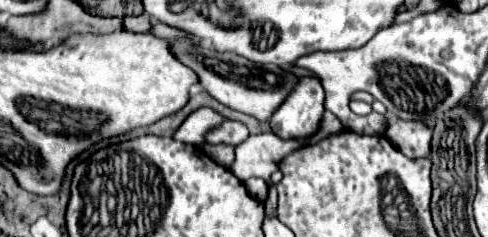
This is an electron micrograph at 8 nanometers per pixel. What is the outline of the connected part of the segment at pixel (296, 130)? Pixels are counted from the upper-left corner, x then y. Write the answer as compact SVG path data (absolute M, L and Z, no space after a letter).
M302 76L298 88L282 102L282 108L270 118L272 132L280 138L310 136L318 130L324 114L324 88L316 76Z

